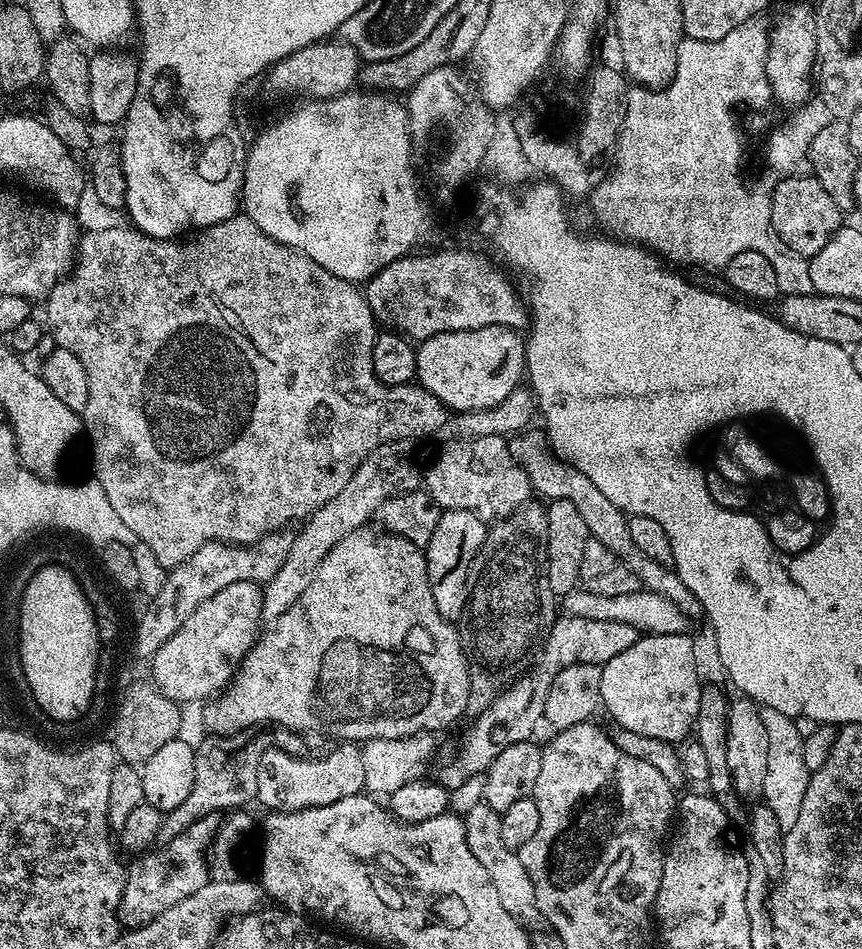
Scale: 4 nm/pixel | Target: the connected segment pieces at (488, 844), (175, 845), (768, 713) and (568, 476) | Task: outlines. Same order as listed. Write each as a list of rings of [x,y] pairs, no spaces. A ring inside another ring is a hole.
[[[480,803],[469,812],[463,813],[466,842],[470,846],[470,854],[486,866],[486,874],[490,874],[490,882],[494,882],[494,890],[498,890],[498,902],[502,902],[502,910],[517,918],[537,915],[534,882],[530,882],[530,874],[526,874],[526,866],[522,866],[519,855],[502,842],[502,822],[500,813],[490,805]]]
[[[211,812],[198,822],[186,826],[182,834],[163,841],[151,850],[141,852],[131,865],[127,865],[124,874],[124,893],[120,899],[118,920],[125,929],[140,928],[152,921],[152,917],[170,910],[182,898],[190,898],[202,886],[210,883],[210,868],[206,863],[206,853],[211,849],[212,841],[220,830],[222,816],[220,812]]]
[[[761,707],[762,722],[766,722],[766,738],[770,741],[770,750],[766,757],[766,786],[763,803],[774,810],[774,818],[778,818],[778,826],[787,830],[798,822],[798,814],[802,810],[802,798],[806,798],[806,786],[810,775],[804,762],[804,736],[793,717],[782,714],[773,708]]]
[[[528,430],[519,437],[519,440],[518,459],[521,466],[526,470],[528,481],[532,483],[532,491],[537,497],[545,496],[545,498],[540,498],[548,502],[554,500],[574,502],[574,506],[578,506],[578,514],[582,514],[582,522],[586,522],[589,537],[602,542],[602,545],[610,550],[617,561],[635,579],[637,576],[644,583],[641,585],[647,591],[657,592],[662,598],[672,602],[684,616],[689,618],[704,616],[704,607],[698,602],[698,598],[694,598],[694,594],[686,586],[686,582],[682,582],[682,578],[678,573],[672,568],[667,568],[658,562],[654,562],[654,558],[650,558],[646,554],[642,554],[642,550],[638,550],[638,546],[634,543],[634,538],[630,538],[628,516],[618,506],[614,506],[614,502],[610,502],[610,498],[606,498],[606,494],[602,494],[602,490],[598,490],[598,486],[594,486],[594,482],[590,482],[590,478],[586,478],[586,474],[579,472],[572,464],[565,464],[552,451],[543,435],[535,436],[532,430]]]

